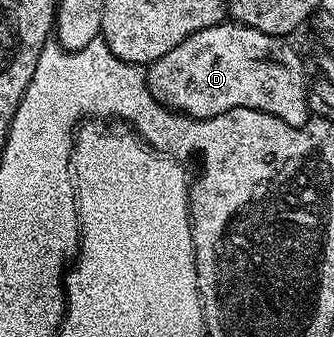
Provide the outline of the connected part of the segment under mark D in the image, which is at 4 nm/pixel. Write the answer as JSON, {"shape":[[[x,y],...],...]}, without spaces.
{"shape":[[[233,22],[208,26],[204,30],[196,30],[196,34],[184,38],[180,46],[172,46],[164,58],[149,65],[145,69],[146,84],[161,104],[179,114],[192,116],[195,120],[207,120],[233,108],[251,108],[301,126],[312,116],[308,80],[302,77],[302,64],[298,61],[297,54],[286,43],[285,39]]]}

